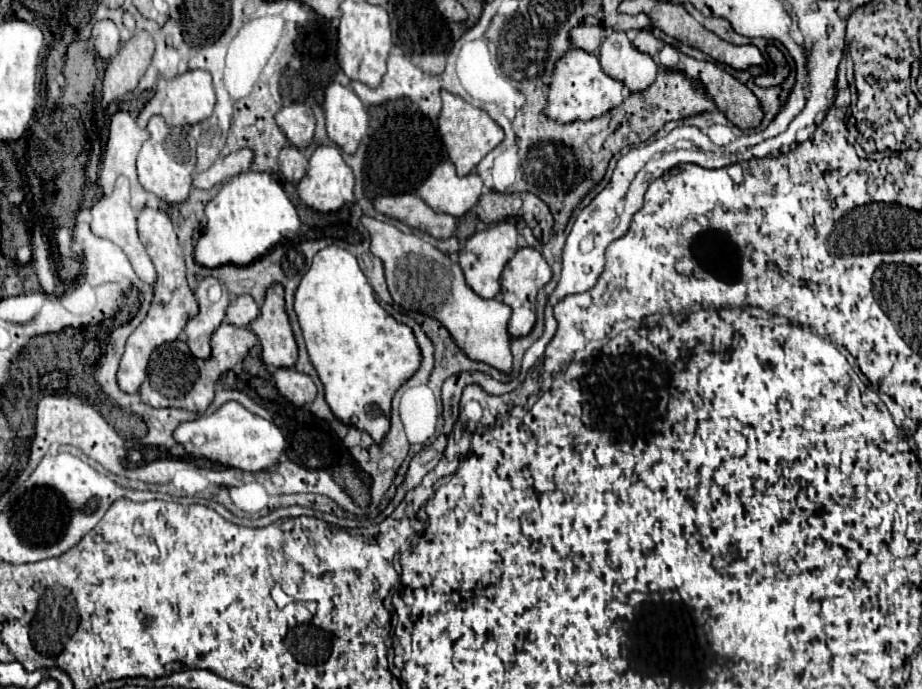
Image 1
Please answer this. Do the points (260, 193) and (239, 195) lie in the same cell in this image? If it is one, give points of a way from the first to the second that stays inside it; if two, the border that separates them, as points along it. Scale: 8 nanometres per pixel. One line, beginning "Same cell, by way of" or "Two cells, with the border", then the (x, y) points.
Same cell, by way of (250, 196)

